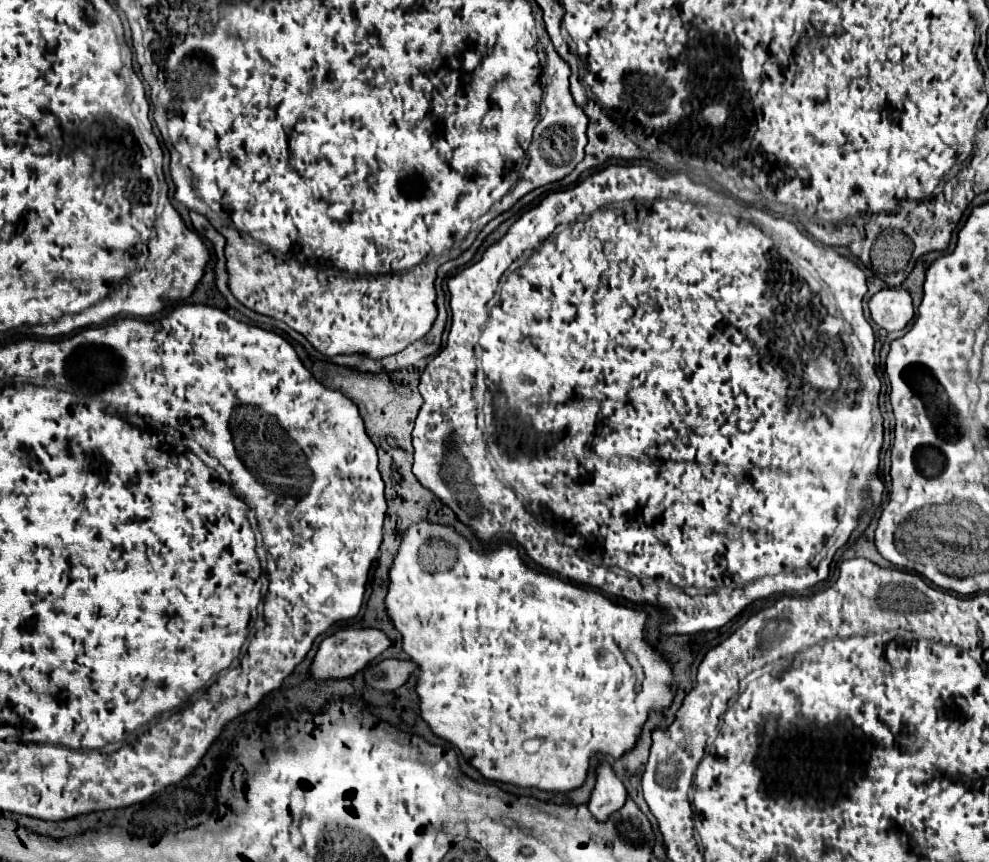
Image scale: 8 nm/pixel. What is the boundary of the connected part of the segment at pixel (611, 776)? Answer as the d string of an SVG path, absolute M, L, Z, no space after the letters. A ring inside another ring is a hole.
M600 763L596 767L596 785L588 801L588 809L592 811L592 815L598 821L602 821L612 811L620 809L624 805L624 799L626 799L626 789L622 781L616 777L614 769L608 763Z

